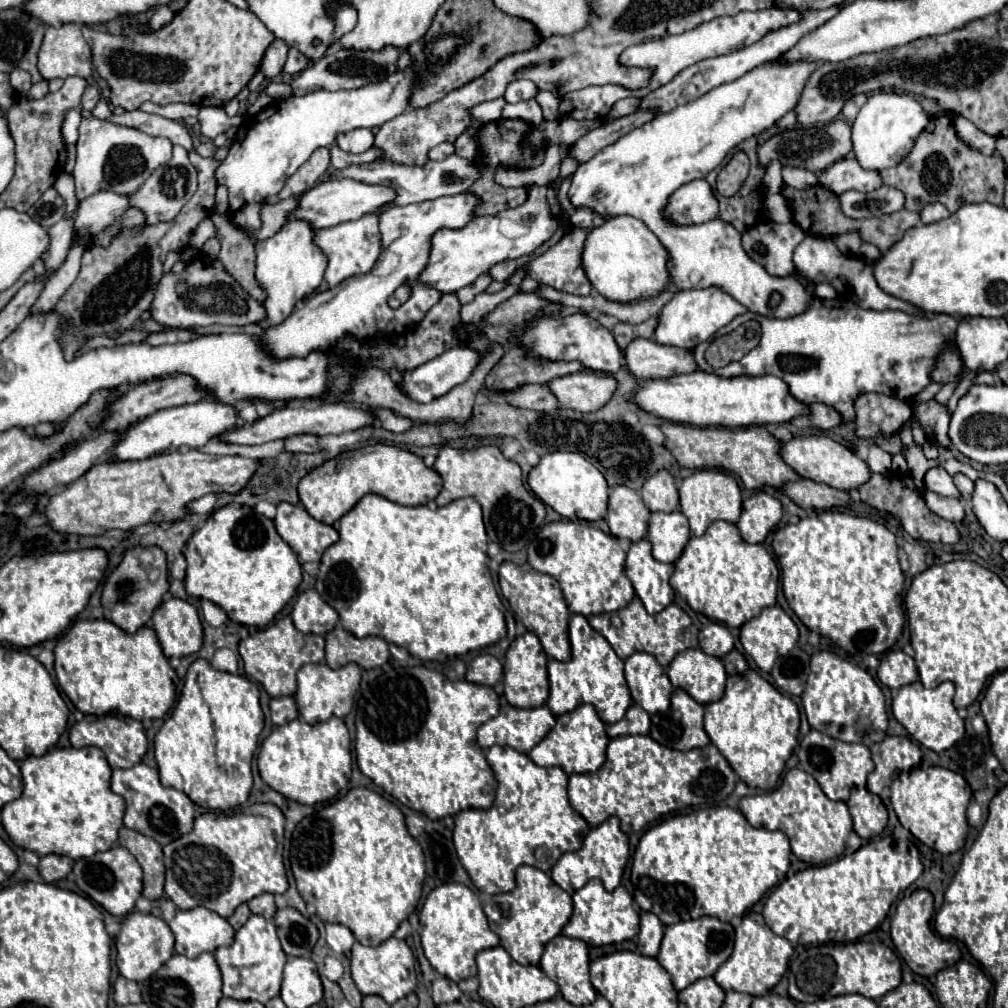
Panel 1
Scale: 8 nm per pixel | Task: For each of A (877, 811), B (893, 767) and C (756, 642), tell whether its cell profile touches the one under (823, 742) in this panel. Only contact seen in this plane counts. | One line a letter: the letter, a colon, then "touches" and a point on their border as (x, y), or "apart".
A: touches (851, 790)
B: touches (873, 763)
C: apart

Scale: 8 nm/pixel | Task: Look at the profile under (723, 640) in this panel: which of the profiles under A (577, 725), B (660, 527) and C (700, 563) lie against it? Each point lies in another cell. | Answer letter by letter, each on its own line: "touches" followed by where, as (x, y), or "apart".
A: apart
B: apart
C: touches (723, 624)

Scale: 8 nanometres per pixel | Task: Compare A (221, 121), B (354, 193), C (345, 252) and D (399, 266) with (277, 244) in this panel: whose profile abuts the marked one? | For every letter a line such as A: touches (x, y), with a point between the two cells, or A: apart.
A: apart
B: touches (306, 221)
C: touches (323, 252)
D: touches (291, 312)

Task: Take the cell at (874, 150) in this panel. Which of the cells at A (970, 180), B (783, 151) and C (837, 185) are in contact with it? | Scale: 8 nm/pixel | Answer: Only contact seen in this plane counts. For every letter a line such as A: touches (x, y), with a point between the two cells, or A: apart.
A: touches (909, 151)
B: touches (851, 138)
C: touches (862, 166)

